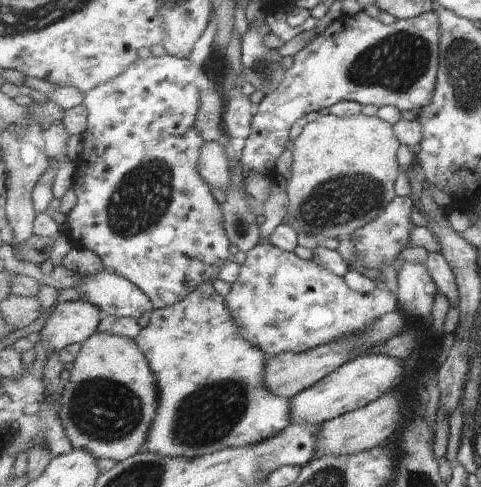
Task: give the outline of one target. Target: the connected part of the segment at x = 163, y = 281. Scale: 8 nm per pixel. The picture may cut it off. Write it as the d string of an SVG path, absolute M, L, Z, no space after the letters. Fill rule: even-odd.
M165 55L162 57L153 56L146 59L137 59L127 72L108 80L107 84L96 86L84 94L84 104L89 108L89 118L87 130L81 135L85 144L83 154L75 161L74 178L72 185L77 193L77 206L70 212L68 217L68 230L74 245L85 246L92 250L103 260L105 267L118 272L121 276L127 277L133 284L136 284L146 293L154 304L155 309L164 309L173 306L191 294L198 286L205 282L212 283L218 278L219 272L234 247L225 232L225 220L221 204L213 198L207 186L207 181L203 180L199 172L199 157L201 150L205 148L205 138L201 136L201 131L195 125L197 114L199 114L199 104L201 104L201 87L204 82L210 82L209 75L204 69L199 69L189 59Z

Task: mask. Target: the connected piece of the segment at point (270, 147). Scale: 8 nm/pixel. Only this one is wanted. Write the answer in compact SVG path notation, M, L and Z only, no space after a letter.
M363 10L352 17L343 14L334 20L318 37L294 54L294 62L287 69L281 86L257 105L252 120L252 132L246 139L240 158L240 172L245 174L245 192L259 202L265 202L269 198L272 186L269 178L275 173L277 160L287 150L285 144L289 140L289 132L299 118L311 112L330 109L335 104L345 101L362 105L373 104L377 108L395 106L400 111L416 112L429 106L437 88L440 64L439 40L441 40L441 24L435 10L413 20L397 19L390 25L383 24L380 19L371 18Z

